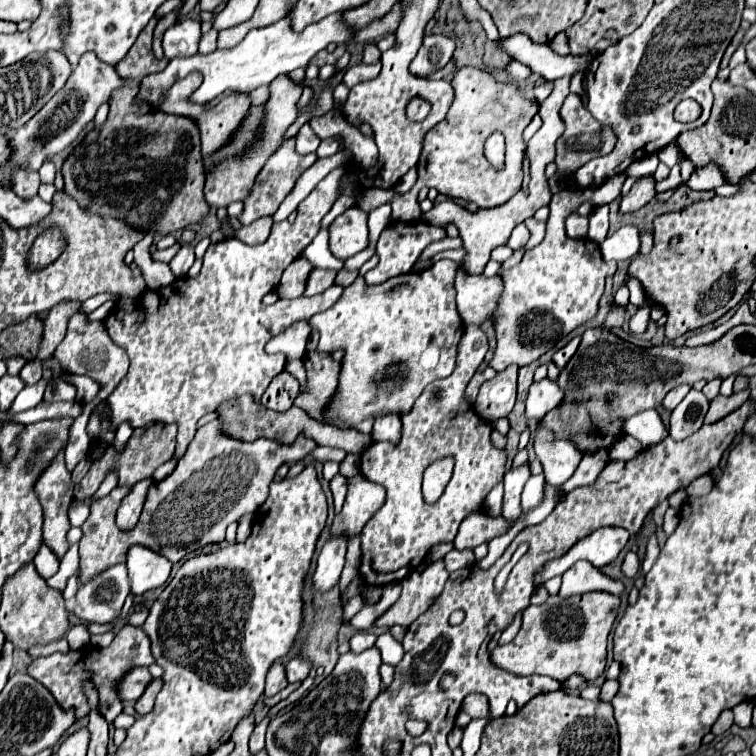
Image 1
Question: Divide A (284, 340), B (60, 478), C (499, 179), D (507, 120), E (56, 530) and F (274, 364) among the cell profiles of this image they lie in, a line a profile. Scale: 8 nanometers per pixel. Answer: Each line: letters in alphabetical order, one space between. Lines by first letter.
A
B E
C D
F

